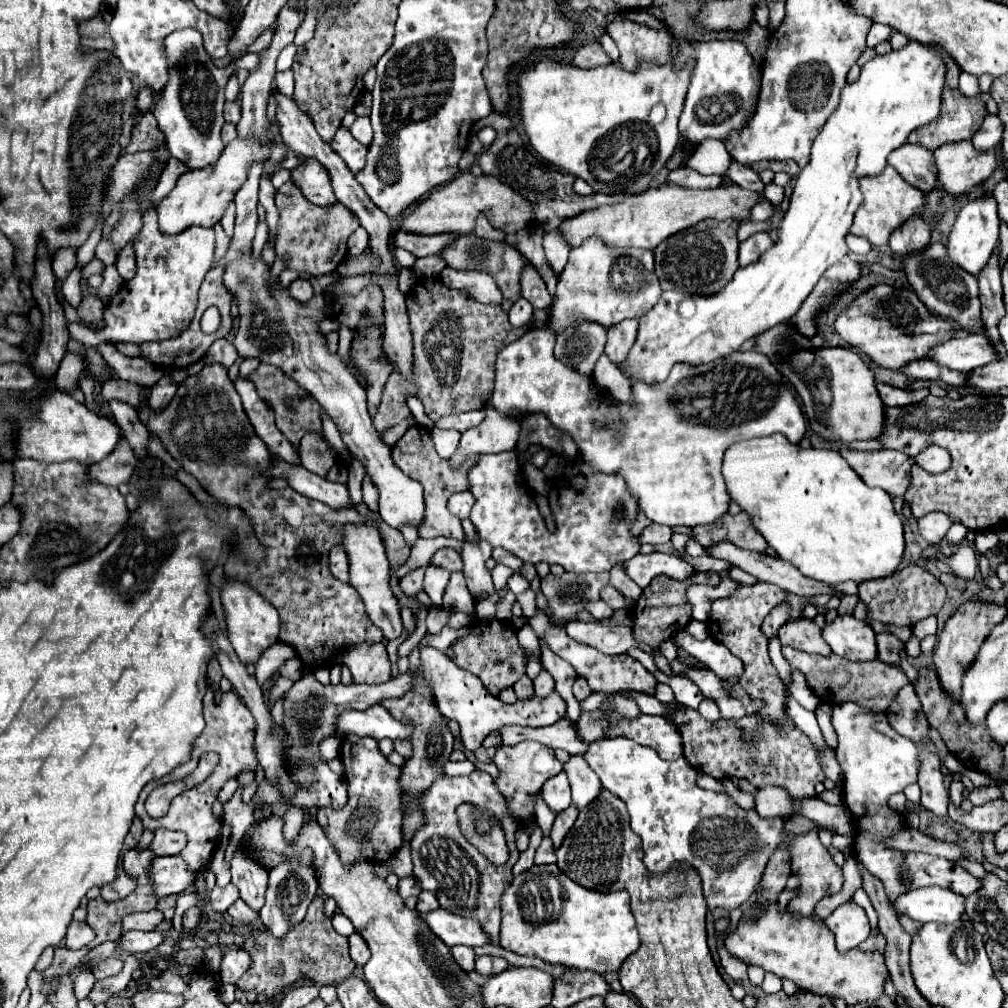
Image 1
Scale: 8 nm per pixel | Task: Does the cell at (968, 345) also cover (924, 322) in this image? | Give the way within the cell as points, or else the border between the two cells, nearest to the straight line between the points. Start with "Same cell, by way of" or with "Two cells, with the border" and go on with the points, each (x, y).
Two cells, with the border (927, 357), (928, 353), (930, 353), (930, 351), (934, 347), (936, 347), (937, 344), (946, 343), (947, 340), (950, 340), (952, 338)

